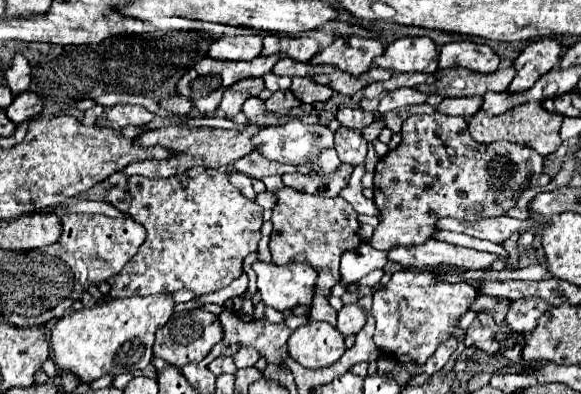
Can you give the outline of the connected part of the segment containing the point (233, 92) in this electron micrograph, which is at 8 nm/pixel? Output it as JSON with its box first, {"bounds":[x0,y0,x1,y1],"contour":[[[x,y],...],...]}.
{"bounds":[219,77,265,119],"contour":[[[259,77],[241,79],[239,83],[233,83],[233,85],[225,91],[219,107],[225,111],[225,115],[227,115],[229,119],[233,119],[237,113],[241,113],[241,105],[245,103],[245,99],[257,97],[263,87],[265,87],[265,85],[263,85],[263,79],[259,79]]]}

